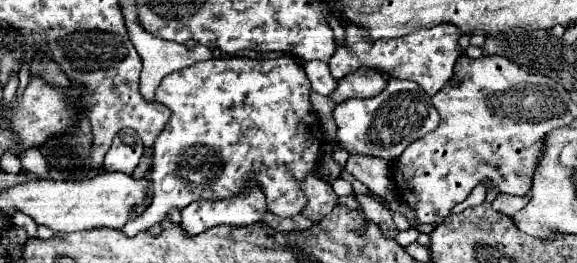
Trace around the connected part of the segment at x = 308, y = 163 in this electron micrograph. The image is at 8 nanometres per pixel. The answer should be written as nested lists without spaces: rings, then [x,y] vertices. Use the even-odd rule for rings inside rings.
[[[282,55],[278,59],[210,59],[210,61],[198,61],[186,69],[180,69],[180,71],[174,71],[170,73],[168,77],[162,79],[160,87],[156,89],[156,95],[154,99],[162,105],[166,105],[170,111],[172,111],[172,117],[168,121],[168,125],[162,129],[162,133],[156,137],[154,142],[154,153],[152,153],[152,183],[153,183],[153,199],[150,203],[150,207],[136,219],[132,219],[128,225],[124,225],[124,233],[128,237],[134,237],[136,233],[152,227],[154,223],[160,223],[168,211],[172,207],[186,207],[188,203],[192,201],[198,201],[198,199],[224,199],[224,197],[232,197],[240,191],[242,183],[246,183],[246,179],[254,179],[258,181],[258,185],[264,189],[266,193],[266,201],[268,201],[268,211],[272,211],[274,215],[280,215],[280,217],[292,217],[296,213],[300,213],[300,209],[304,209],[304,193],[300,193],[298,189],[298,179],[304,179],[316,165],[318,165],[318,155],[320,155],[320,145],[322,145],[322,127],[320,127],[320,121],[318,121],[318,115],[316,111],[310,107],[310,101],[308,101],[308,93],[310,93],[310,81],[306,79],[306,73],[302,69],[302,65],[292,57],[292,55]]]

